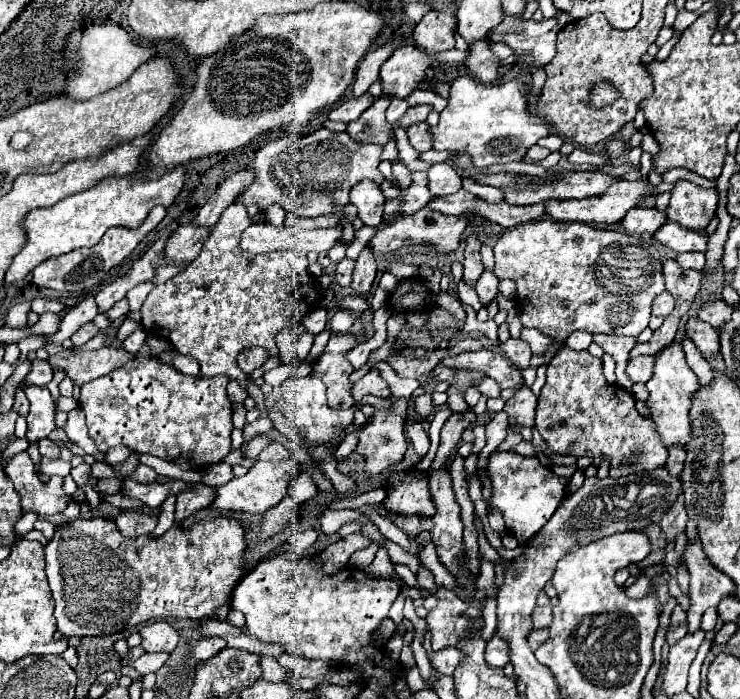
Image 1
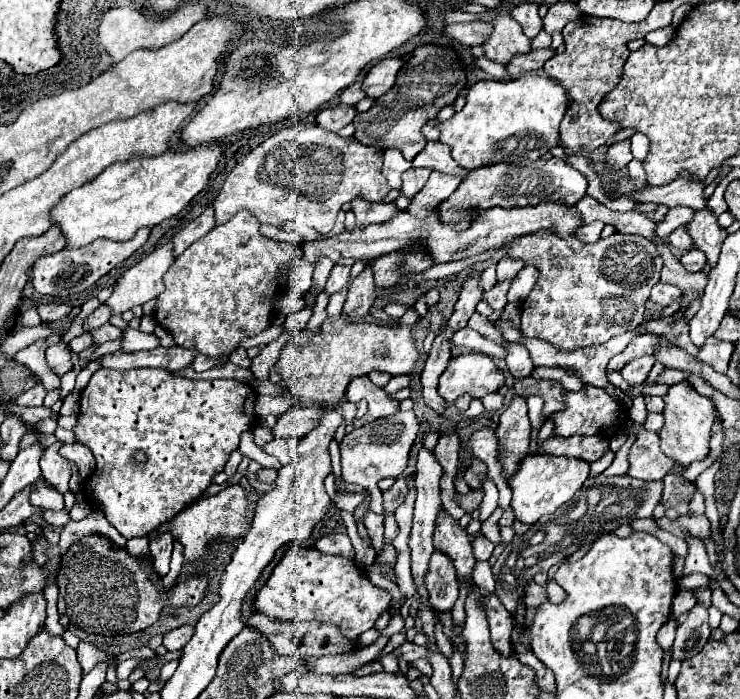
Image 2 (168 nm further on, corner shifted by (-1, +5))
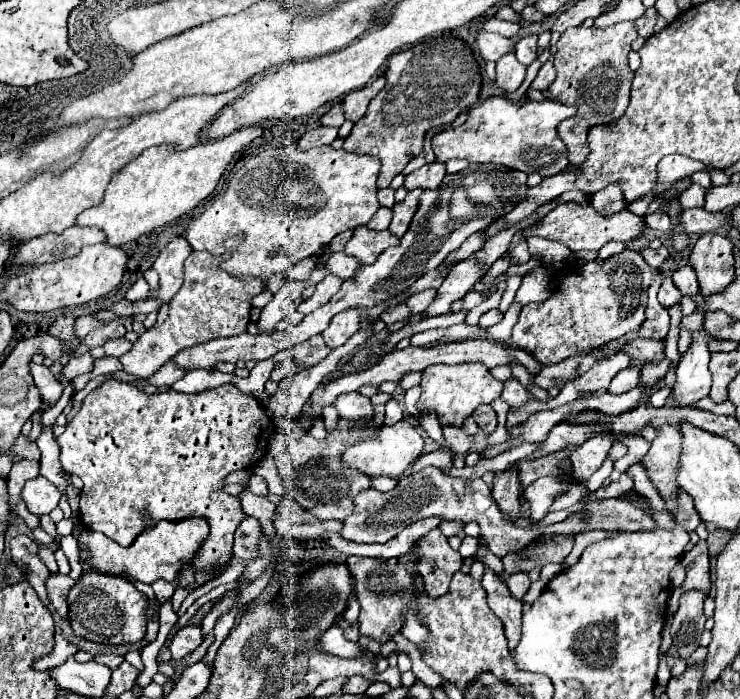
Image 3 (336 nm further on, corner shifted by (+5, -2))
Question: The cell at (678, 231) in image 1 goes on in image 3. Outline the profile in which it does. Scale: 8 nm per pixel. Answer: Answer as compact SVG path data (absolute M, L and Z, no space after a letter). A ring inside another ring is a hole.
M660 246L658 250L652 250L652 248L644 248L640 254L644 254L644 258L646 258L646 262L650 264L650 266L660 266L666 258L668 258L668 254L670 254L670 248L668 246Z

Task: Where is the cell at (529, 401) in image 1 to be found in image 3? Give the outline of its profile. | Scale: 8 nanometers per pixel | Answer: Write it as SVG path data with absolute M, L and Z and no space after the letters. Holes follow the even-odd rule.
M516 466L494 474L492 496L498 504L498 508L504 514L512 516L510 520L514 520L520 514L520 478L518 478Z

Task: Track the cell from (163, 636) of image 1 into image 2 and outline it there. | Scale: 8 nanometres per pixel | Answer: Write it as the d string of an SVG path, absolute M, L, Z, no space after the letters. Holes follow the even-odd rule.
M182 625L164 635L164 647L168 651L178 651L192 639L192 635L194 635L194 625Z

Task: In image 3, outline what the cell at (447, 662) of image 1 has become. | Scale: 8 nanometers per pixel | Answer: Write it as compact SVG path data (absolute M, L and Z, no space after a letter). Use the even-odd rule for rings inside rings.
M336 624L320 634L316 646L318 646L320 652L334 654L334 656L340 656L340 658L360 658L364 654L362 646L358 642L346 640L344 634L342 634L342 628L336 626Z

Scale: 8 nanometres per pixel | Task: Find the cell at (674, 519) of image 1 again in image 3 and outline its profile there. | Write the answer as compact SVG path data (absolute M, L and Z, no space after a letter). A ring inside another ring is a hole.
M680 490L680 494L676 494L676 502L678 502L676 514L674 514L676 522L689 533L695 531L698 524L700 524L700 516L694 508L692 498Z

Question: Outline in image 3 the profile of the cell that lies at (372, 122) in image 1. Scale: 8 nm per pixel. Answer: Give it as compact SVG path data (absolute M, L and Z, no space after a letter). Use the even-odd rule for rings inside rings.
M434 38L428 42L420 42L408 50L392 54L386 70L386 86L372 98L368 112L360 122L354 124L350 136L344 140L344 150L354 154L370 154L382 162L378 174L378 186L390 186L392 178L404 170L404 166L422 152L426 130L442 124L454 122L454 118L476 104L480 92L482 76L478 72L478 62L474 60L472 50L458 38Z

